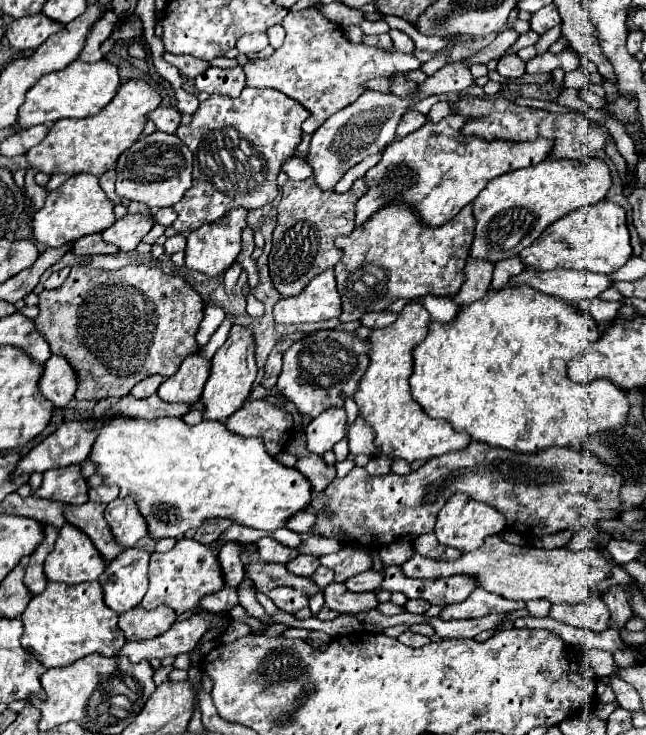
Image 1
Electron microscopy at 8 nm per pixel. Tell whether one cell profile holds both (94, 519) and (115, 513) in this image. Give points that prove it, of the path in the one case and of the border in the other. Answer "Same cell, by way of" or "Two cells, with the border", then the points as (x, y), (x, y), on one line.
Two cells, with the border (107, 505), (105, 519), (108, 521), (110, 530), (117, 543), (120, 543), (127, 549)

